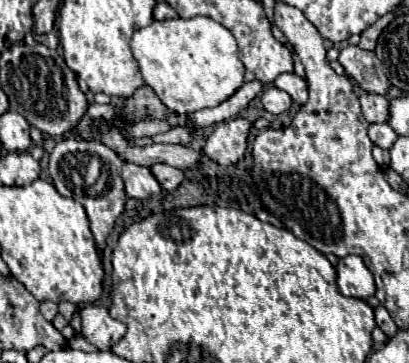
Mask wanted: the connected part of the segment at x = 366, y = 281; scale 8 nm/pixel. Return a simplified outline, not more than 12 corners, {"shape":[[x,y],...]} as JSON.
{"shape":[[359,255],[337,263],[337,285],[345,297],[375,295],[373,273]]}

